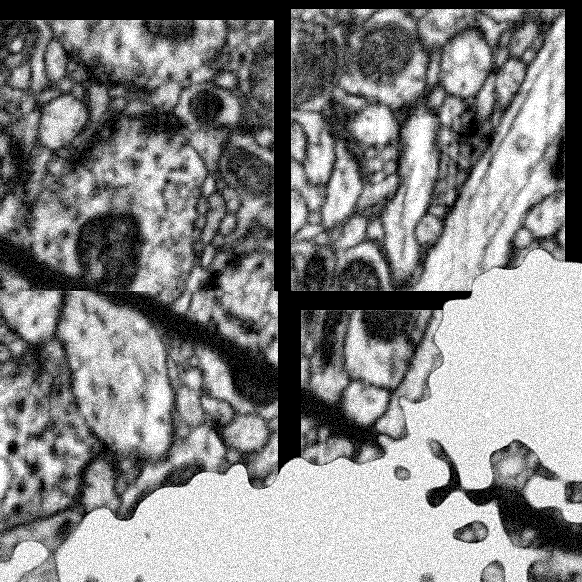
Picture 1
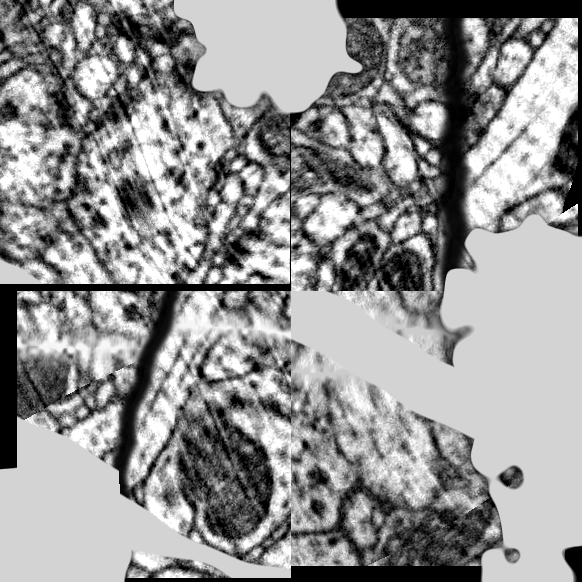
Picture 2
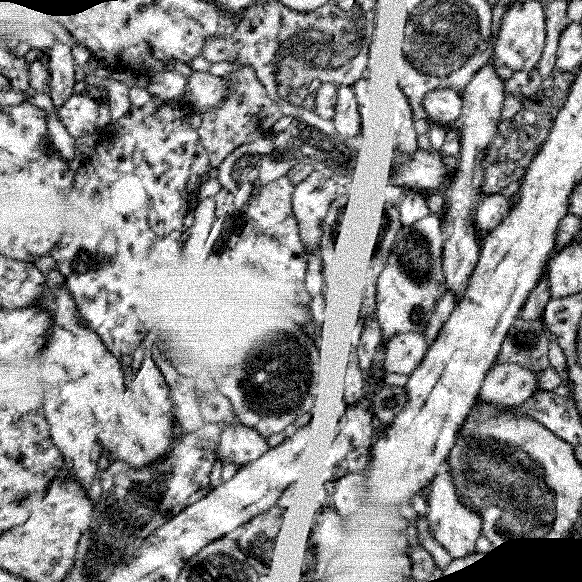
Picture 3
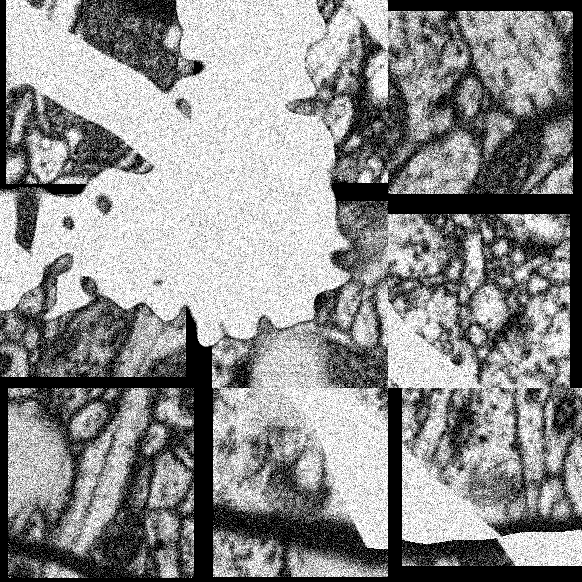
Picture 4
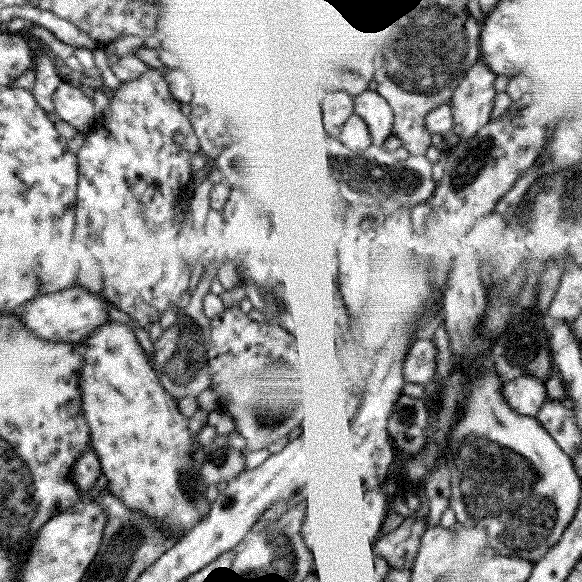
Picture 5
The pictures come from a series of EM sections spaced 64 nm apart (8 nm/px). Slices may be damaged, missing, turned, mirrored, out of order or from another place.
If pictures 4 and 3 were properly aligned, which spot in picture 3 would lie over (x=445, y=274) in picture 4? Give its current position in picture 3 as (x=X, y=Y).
(x=35, y=90)

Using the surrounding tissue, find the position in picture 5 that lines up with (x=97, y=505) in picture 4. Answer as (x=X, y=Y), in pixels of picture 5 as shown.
(x=502, y=311)

